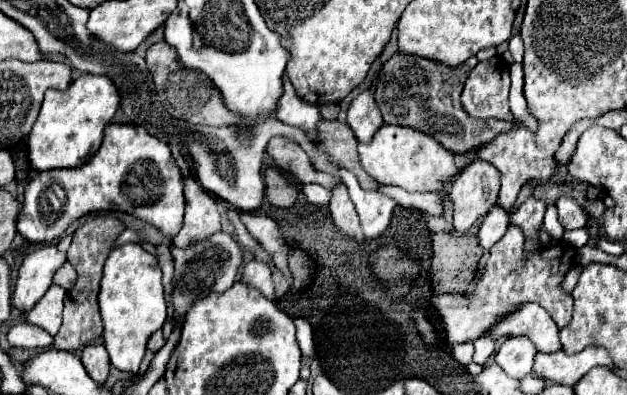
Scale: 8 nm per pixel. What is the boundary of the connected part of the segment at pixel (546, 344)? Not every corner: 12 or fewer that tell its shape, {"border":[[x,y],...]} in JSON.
{"border":[[525,303],[493,329],[495,339],[525,335],[539,353],[559,351],[559,327]]}

